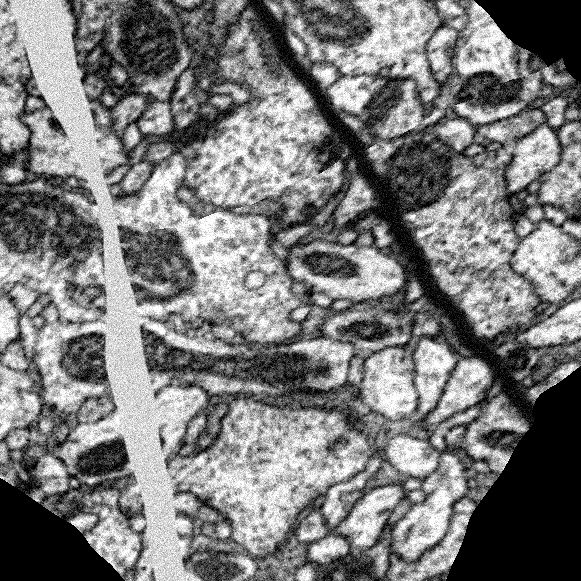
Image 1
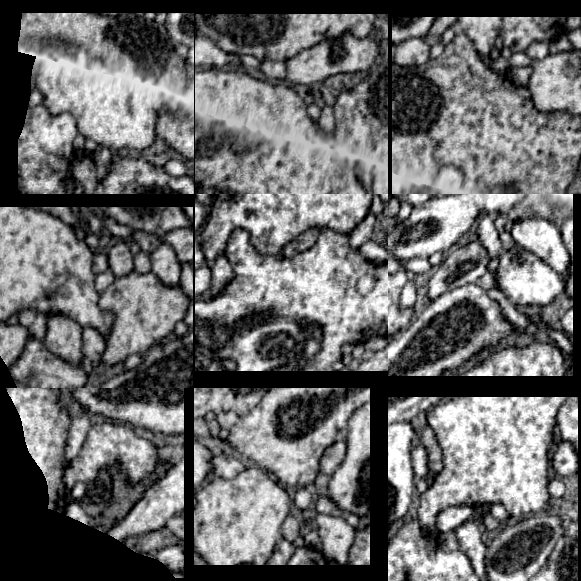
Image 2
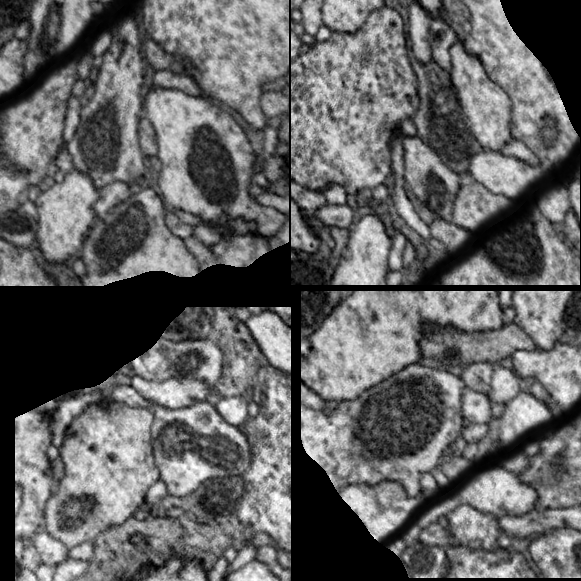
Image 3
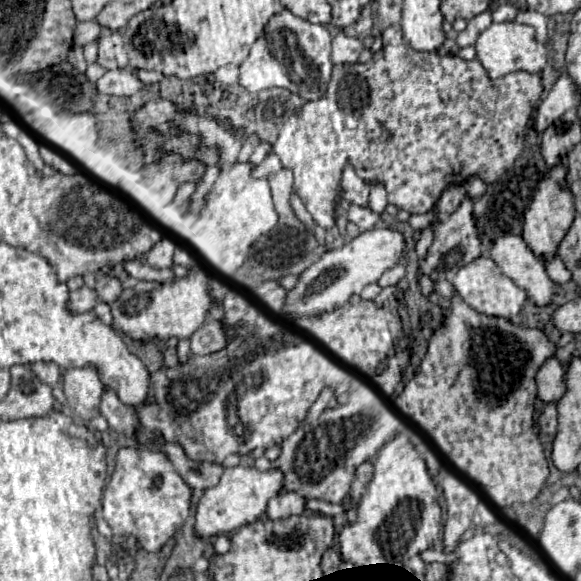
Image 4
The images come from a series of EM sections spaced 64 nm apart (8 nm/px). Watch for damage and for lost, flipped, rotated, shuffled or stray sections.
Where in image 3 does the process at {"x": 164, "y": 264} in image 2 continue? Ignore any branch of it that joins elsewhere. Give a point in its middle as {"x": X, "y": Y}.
{"x": 477, "y": 407}

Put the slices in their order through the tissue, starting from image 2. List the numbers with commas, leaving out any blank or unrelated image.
2, 1, 4, 3

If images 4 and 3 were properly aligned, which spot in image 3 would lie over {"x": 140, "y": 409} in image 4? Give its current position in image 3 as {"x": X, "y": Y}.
{"x": 524, "y": 505}

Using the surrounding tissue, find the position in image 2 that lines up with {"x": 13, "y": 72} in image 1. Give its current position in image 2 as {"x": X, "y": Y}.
{"x": 71, "y": 268}

